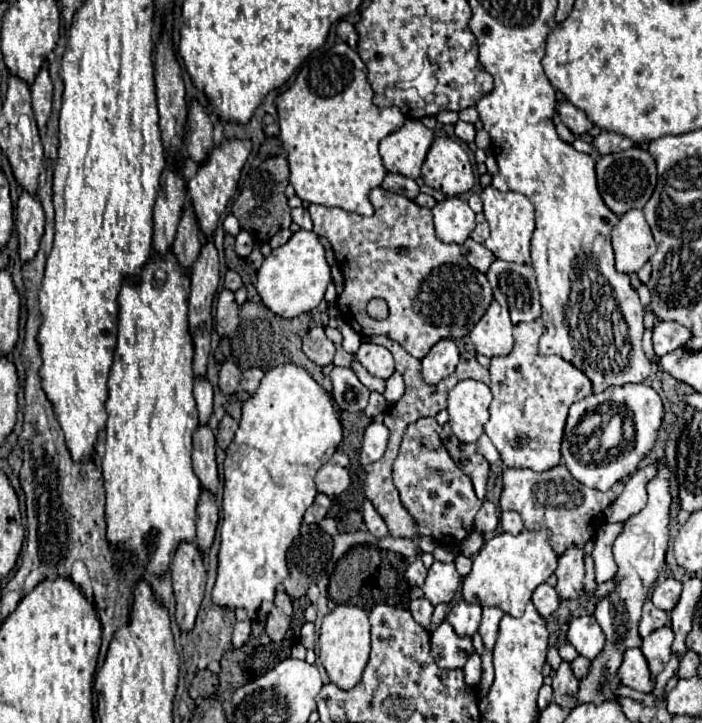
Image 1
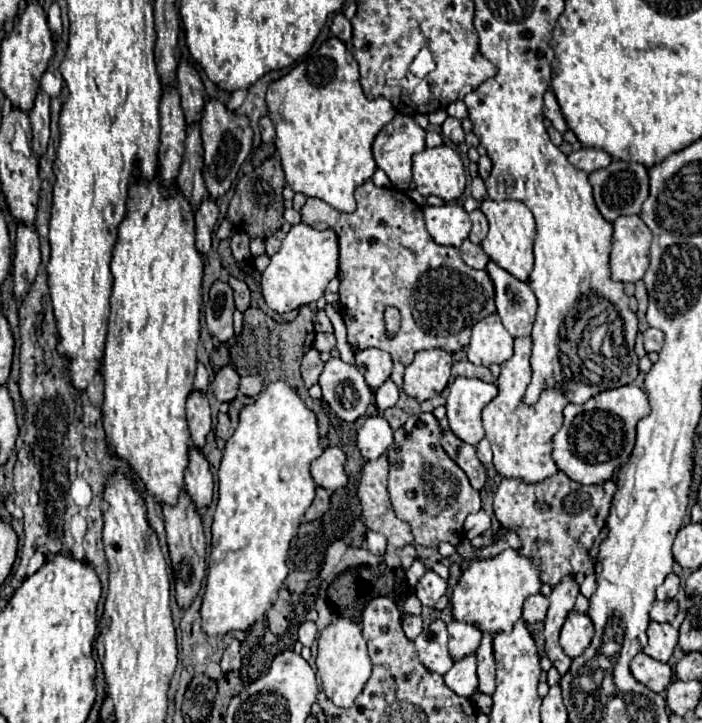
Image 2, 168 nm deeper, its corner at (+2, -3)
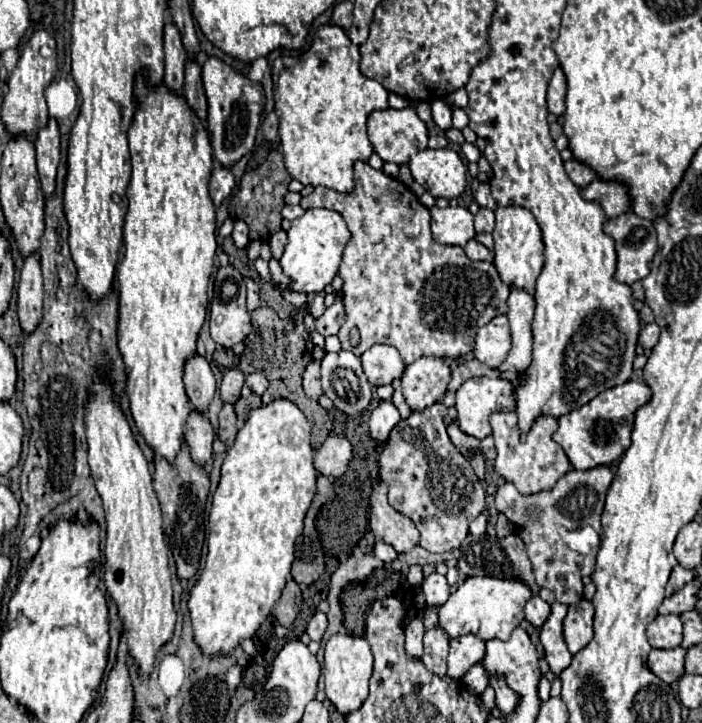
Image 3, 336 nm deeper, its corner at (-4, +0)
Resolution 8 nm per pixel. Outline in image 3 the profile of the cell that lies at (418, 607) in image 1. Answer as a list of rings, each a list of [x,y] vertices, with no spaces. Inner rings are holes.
[[[417,617],[405,629],[405,651],[413,659],[421,659],[423,655],[423,621]]]

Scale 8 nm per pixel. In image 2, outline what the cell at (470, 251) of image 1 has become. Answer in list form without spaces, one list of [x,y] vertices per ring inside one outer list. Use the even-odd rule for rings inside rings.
[[[465,240],[465,242],[461,244],[459,252],[461,252],[461,258],[463,258],[463,262],[465,262],[467,266],[471,266],[471,268],[475,268],[475,270],[485,270],[489,258],[487,258],[487,254],[481,250],[479,244],[473,244],[471,240]]]

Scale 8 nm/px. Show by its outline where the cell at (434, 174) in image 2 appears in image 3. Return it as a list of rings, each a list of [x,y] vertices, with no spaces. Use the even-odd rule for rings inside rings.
[[[425,149],[409,159],[413,179],[435,199],[455,199],[465,189],[465,165],[451,149]]]

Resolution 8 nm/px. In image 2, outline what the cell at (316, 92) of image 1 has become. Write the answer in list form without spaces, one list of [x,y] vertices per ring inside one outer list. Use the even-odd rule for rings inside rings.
[[[337,38],[325,40],[317,52],[305,58],[305,62],[299,62],[289,74],[285,74],[281,80],[269,86],[267,106],[269,106],[269,116],[277,130],[275,146],[281,156],[287,184],[293,188],[293,192],[299,192],[307,198],[319,198],[327,202],[329,206],[341,212],[347,212],[347,214],[355,212],[357,210],[357,202],[355,202],[357,186],[373,178],[377,170],[377,164],[371,152],[373,140],[393,120],[395,108],[385,98],[367,100],[359,84],[357,60],[353,60],[345,44]]]

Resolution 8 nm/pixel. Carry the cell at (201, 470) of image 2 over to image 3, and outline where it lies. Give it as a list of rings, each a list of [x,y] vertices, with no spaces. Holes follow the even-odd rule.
[[[191,411],[187,421],[185,421],[185,441],[191,449],[191,455],[193,455],[193,461],[201,463],[201,465],[207,465],[209,457],[211,457],[211,445],[213,445],[213,437],[215,437],[215,431],[213,431],[213,425],[211,421],[207,419],[205,413],[201,411]]]

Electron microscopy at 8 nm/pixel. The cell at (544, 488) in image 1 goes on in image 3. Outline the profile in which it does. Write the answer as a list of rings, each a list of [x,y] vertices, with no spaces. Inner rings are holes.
[[[599,465],[587,471],[571,469],[567,475],[563,475],[557,481],[557,485],[551,491],[541,491],[537,495],[525,497],[511,483],[503,483],[497,489],[497,495],[495,495],[497,511],[511,521],[513,533],[517,533],[523,539],[535,571],[535,579],[539,581],[539,587],[553,591],[557,597],[557,603],[573,605],[583,599],[581,579],[593,573],[595,557],[597,557],[597,551],[591,551],[587,555],[571,551],[563,543],[559,535],[559,527],[565,525],[567,529],[577,529],[579,525],[591,525],[593,529],[601,529],[599,519],[603,511],[603,501],[613,477],[615,473],[607,465]]]

